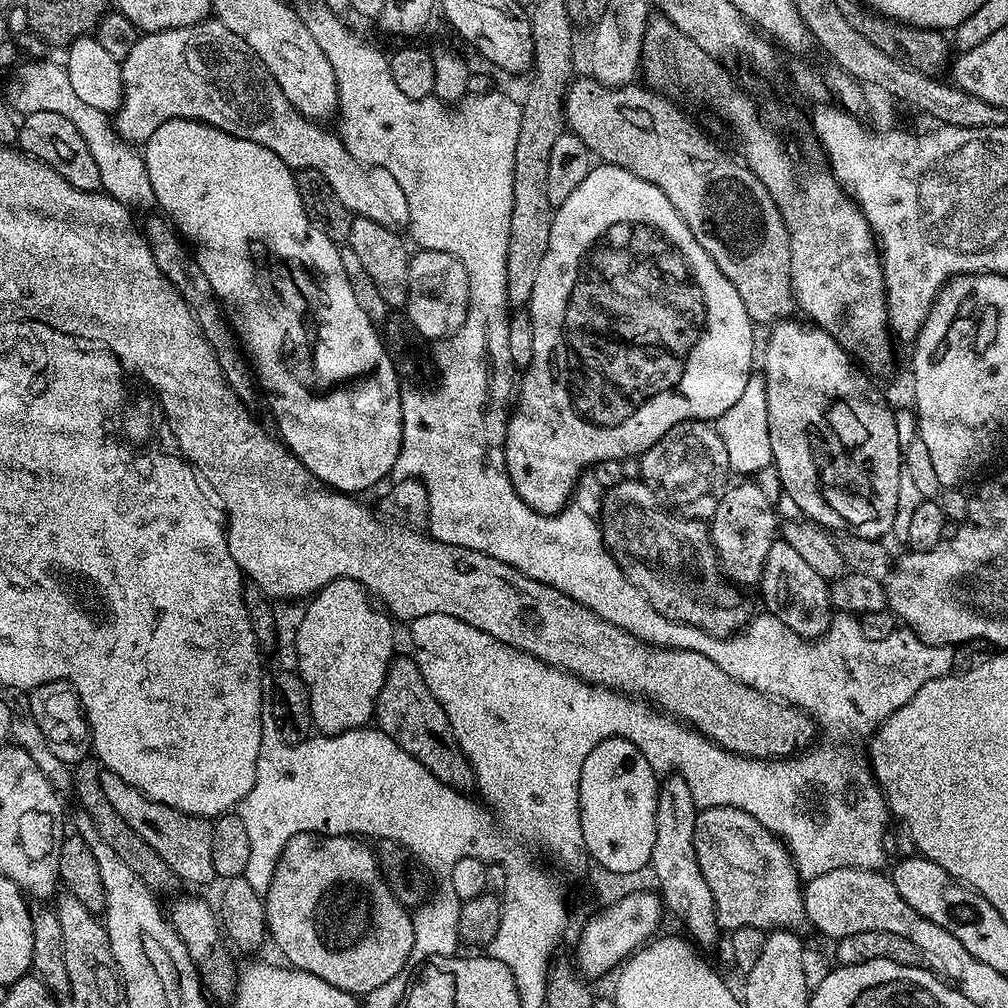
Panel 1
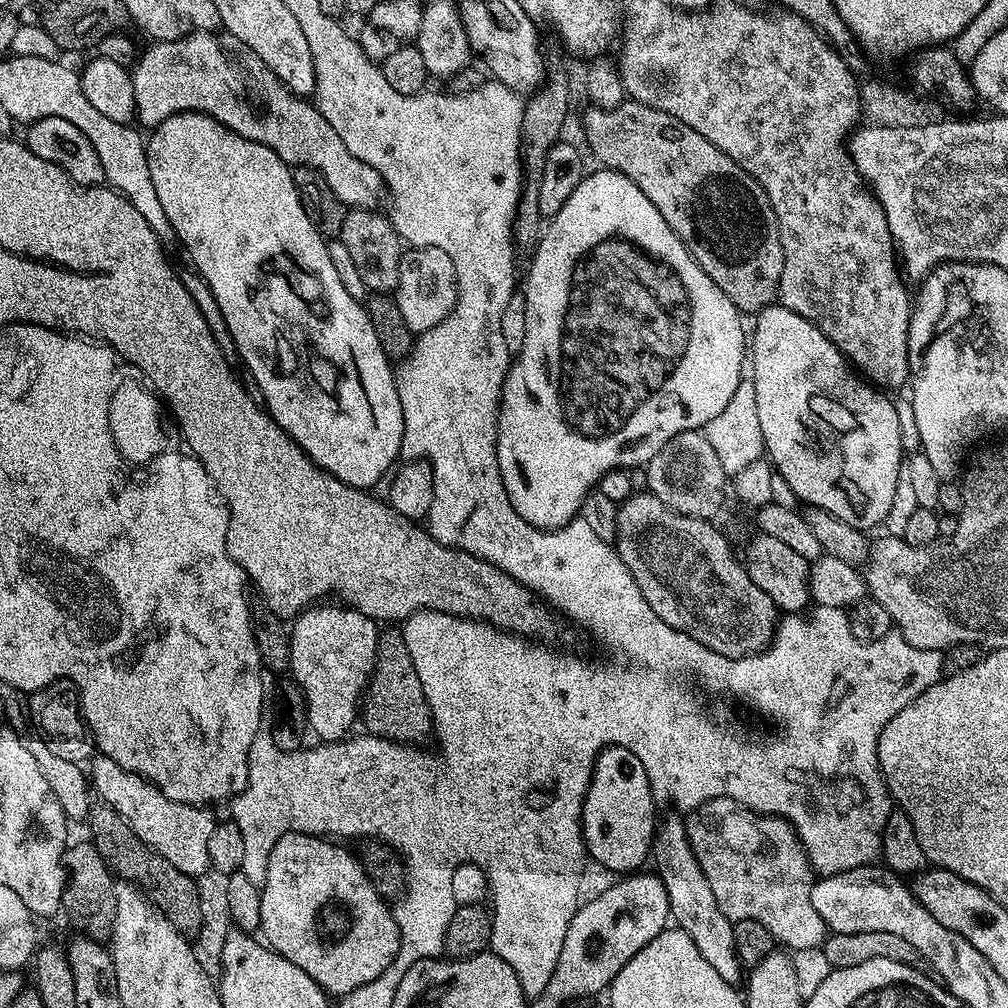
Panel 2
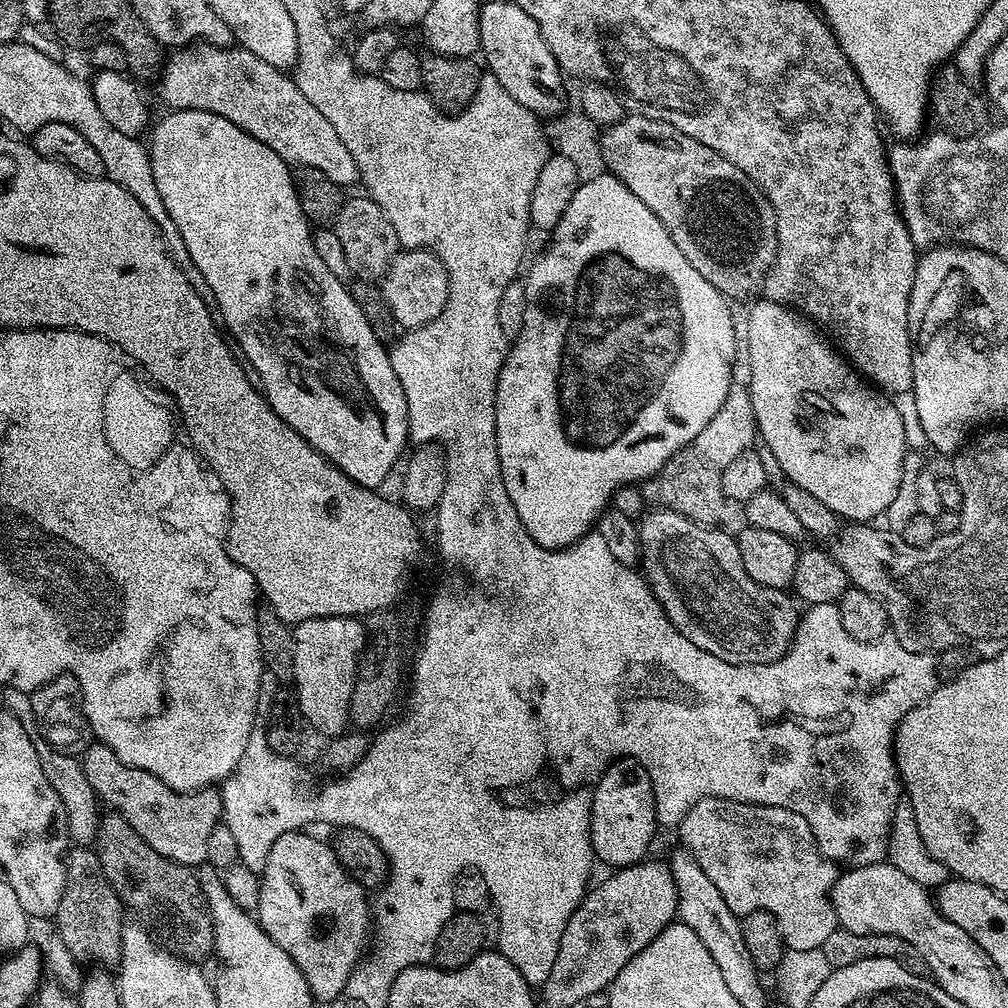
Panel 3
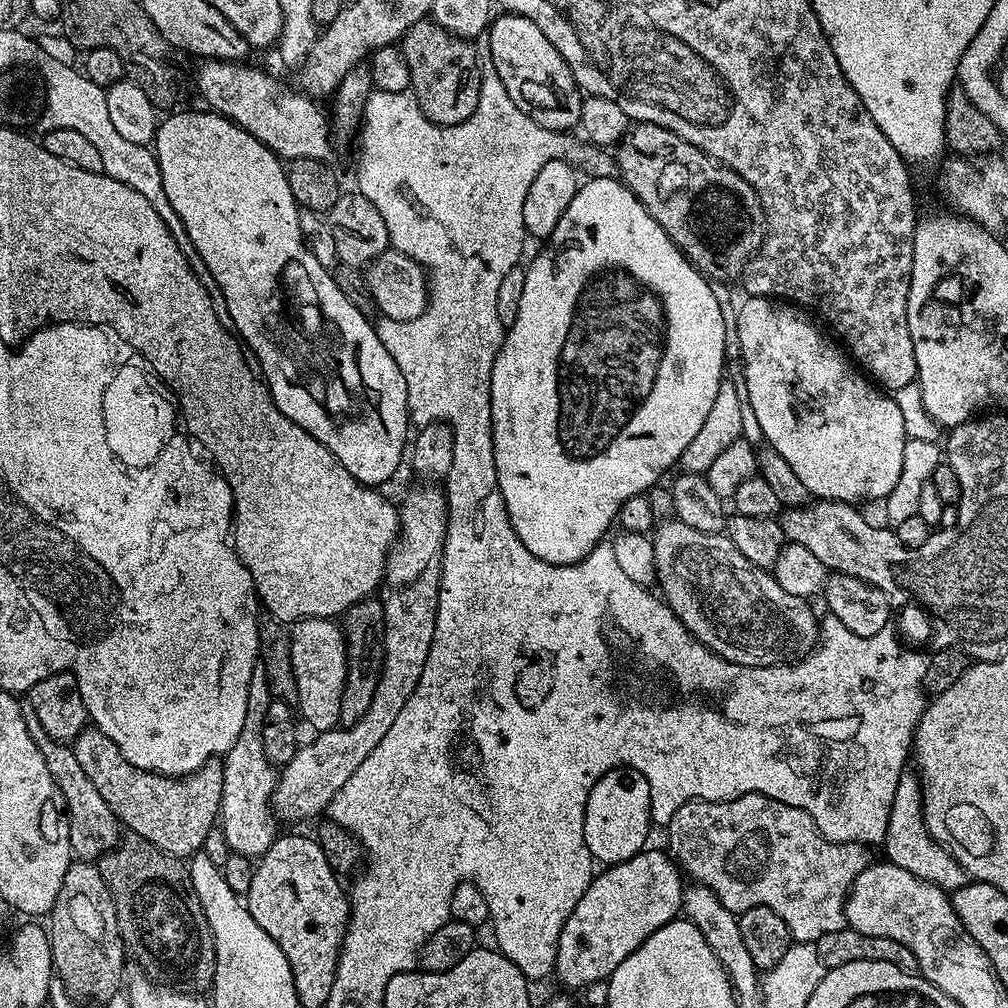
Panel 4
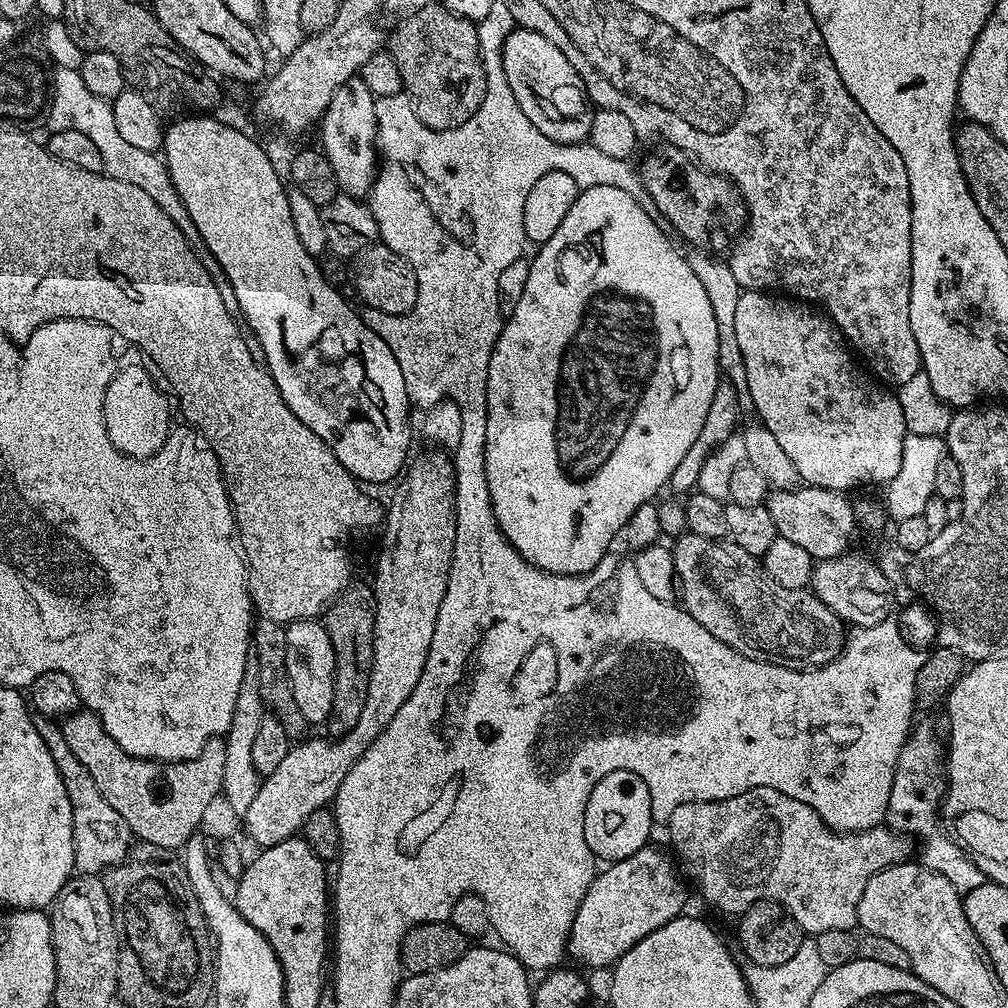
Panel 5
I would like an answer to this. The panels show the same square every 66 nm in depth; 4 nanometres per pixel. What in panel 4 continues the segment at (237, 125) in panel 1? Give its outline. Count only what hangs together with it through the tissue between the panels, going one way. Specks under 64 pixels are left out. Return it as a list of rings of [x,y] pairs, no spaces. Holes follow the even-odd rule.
[[[205,59],[201,64],[204,65],[196,72],[196,88],[211,111],[233,120],[285,161],[329,159],[334,136],[330,131],[329,117],[315,104],[315,99],[298,92],[284,92],[283,86],[270,73],[255,68],[252,62]]]

